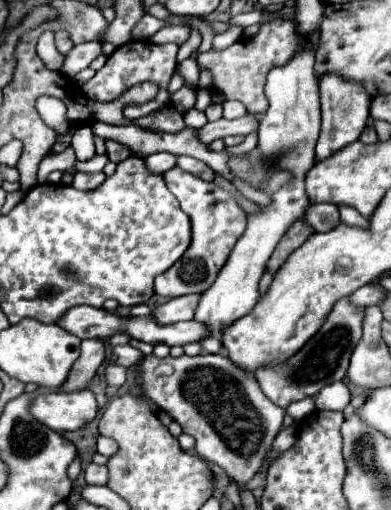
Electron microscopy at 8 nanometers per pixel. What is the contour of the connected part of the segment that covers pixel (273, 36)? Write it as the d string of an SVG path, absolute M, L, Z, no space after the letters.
M276 18L272 22L262 24L260 34L254 38L240 38L232 46L224 50L208 50L198 56L198 66L210 70L212 74L212 88L220 92L226 100L238 100L246 106L252 114L262 114L268 108L268 100L264 94L266 74L276 68L284 66L292 54L298 50L298 34L296 24L288 18Z

